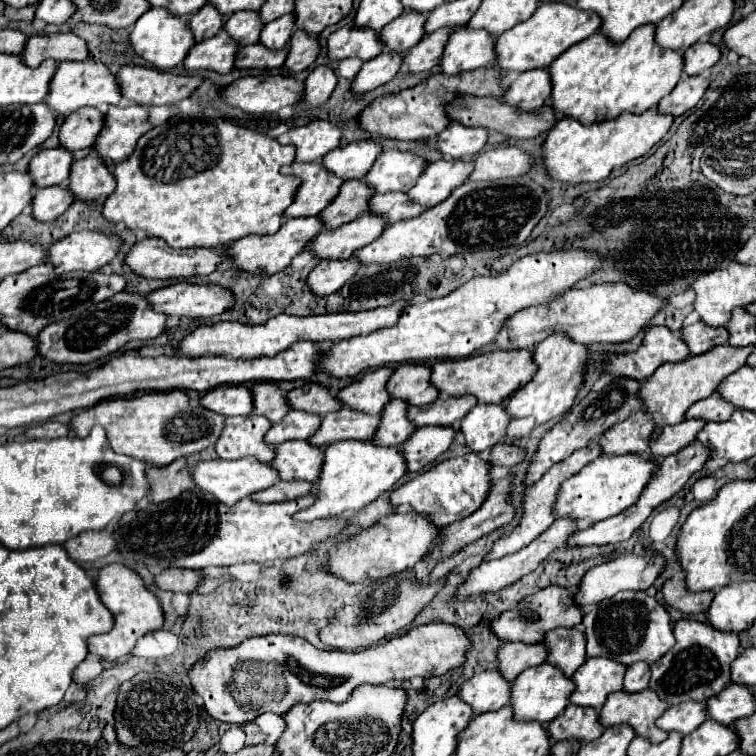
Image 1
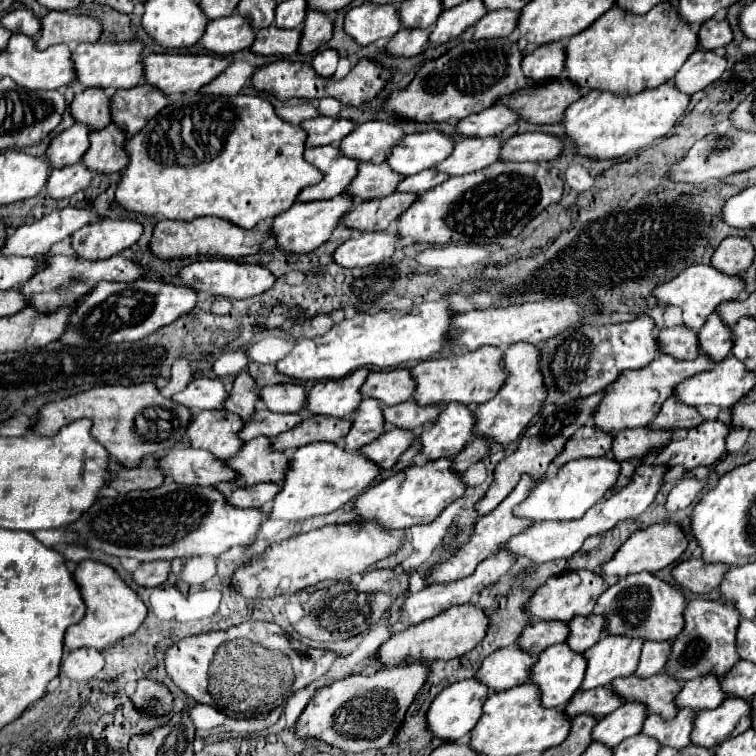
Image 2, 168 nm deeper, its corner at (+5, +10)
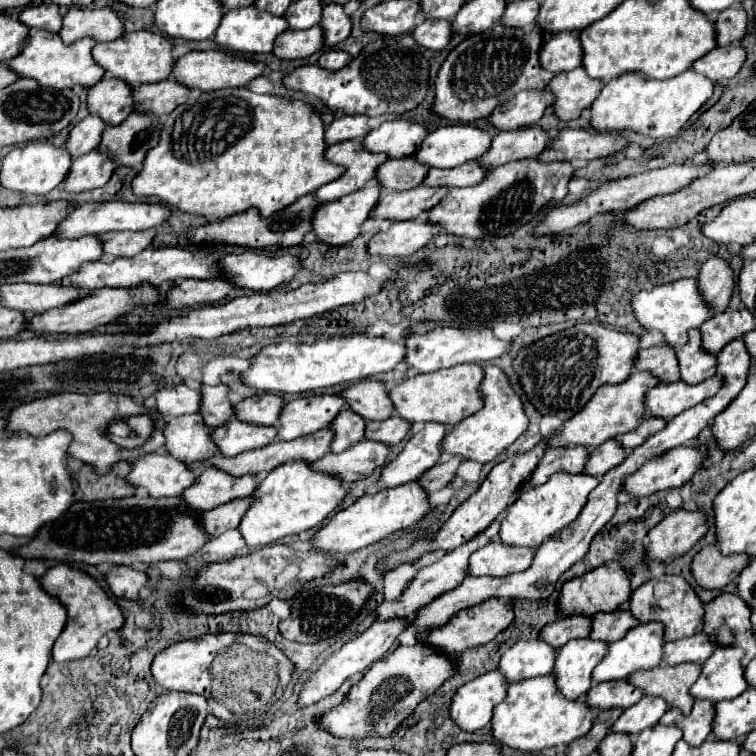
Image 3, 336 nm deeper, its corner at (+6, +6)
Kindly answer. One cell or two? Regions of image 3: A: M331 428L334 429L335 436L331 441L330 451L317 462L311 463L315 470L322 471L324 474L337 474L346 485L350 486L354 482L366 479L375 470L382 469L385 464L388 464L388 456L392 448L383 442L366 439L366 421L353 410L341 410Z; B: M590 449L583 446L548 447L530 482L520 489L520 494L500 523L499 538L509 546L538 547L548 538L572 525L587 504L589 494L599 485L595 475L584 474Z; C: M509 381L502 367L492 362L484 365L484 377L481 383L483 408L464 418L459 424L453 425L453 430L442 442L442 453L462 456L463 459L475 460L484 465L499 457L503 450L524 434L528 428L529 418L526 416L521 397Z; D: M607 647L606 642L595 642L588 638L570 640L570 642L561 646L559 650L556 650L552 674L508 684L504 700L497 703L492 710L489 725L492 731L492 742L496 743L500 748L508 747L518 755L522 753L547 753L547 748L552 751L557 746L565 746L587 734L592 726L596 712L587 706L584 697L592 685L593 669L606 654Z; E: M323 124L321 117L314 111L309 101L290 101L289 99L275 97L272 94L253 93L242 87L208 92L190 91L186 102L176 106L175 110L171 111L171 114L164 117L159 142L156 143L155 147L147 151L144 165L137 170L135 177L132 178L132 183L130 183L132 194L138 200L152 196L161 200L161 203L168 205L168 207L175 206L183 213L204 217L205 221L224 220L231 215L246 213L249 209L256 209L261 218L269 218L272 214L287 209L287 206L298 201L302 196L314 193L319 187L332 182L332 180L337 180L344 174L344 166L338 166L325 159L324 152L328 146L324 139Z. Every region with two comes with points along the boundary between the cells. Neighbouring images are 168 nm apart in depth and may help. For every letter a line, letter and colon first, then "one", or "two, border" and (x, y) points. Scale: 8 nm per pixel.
A: two, border (365, 439), (361, 439), (343, 451), (330, 451)
B: two, border (582, 473), (560, 470), (553, 473), (542, 483), (525, 486)
C: one
D: two, border (552, 672), (555, 687), (565, 697), (571, 700), (583, 697)
E: one

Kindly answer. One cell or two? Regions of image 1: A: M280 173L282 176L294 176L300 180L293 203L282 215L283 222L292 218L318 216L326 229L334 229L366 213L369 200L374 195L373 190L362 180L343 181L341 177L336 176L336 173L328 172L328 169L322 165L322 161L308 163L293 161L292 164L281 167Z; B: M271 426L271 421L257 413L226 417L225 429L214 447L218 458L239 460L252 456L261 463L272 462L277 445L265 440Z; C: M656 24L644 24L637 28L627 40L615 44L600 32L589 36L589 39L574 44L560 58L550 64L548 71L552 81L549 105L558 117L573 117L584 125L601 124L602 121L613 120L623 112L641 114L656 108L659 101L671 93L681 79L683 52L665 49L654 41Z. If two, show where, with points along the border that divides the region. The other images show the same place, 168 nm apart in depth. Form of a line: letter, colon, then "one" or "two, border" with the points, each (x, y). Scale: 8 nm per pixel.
A: two, border (344, 181), (339, 186), (339, 191), (318, 215)
B: one
C: one

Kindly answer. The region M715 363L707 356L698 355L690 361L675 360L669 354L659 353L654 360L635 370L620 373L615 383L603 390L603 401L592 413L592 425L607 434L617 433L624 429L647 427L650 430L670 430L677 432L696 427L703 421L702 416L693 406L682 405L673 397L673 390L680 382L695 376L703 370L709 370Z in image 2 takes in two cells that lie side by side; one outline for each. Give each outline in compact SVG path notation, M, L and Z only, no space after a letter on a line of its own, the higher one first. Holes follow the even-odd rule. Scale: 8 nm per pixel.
M659 353L654 360L635 370L626 370L620 373L615 383L606 386L603 390L603 401L592 413L592 425L607 434L617 433L624 429L643 428L651 422L667 398L673 397L673 390L680 382L695 376L703 370L709 370L715 363L707 356L698 355L690 361L675 360L669 354Z
M675 397L667 398L660 406L660 410L656 413L656 417L647 425L650 430L670 430L677 432L696 427L703 421L702 416L693 406L682 405Z

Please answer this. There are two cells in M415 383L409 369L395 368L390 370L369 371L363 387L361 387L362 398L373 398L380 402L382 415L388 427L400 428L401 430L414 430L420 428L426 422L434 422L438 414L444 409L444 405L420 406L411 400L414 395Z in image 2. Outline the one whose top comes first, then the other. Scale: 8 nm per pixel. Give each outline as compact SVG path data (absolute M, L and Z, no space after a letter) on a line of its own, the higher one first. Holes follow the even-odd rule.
M409 369L369 371L363 387L362 398L373 398L383 406L396 406L411 400L415 383Z
M409 400L396 406L383 406L382 415L388 427L411 431L420 428L426 422L436 421L442 409L444 405L420 406Z

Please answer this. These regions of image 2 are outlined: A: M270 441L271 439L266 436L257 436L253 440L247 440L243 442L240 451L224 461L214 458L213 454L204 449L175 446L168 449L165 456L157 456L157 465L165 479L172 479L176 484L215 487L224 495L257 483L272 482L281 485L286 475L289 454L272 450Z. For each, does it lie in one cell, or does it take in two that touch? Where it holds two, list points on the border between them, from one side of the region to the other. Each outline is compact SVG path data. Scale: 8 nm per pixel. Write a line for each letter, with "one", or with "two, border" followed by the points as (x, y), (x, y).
A: two, border (223, 461), (235, 472), (235, 478), (223, 481), (215, 487)

